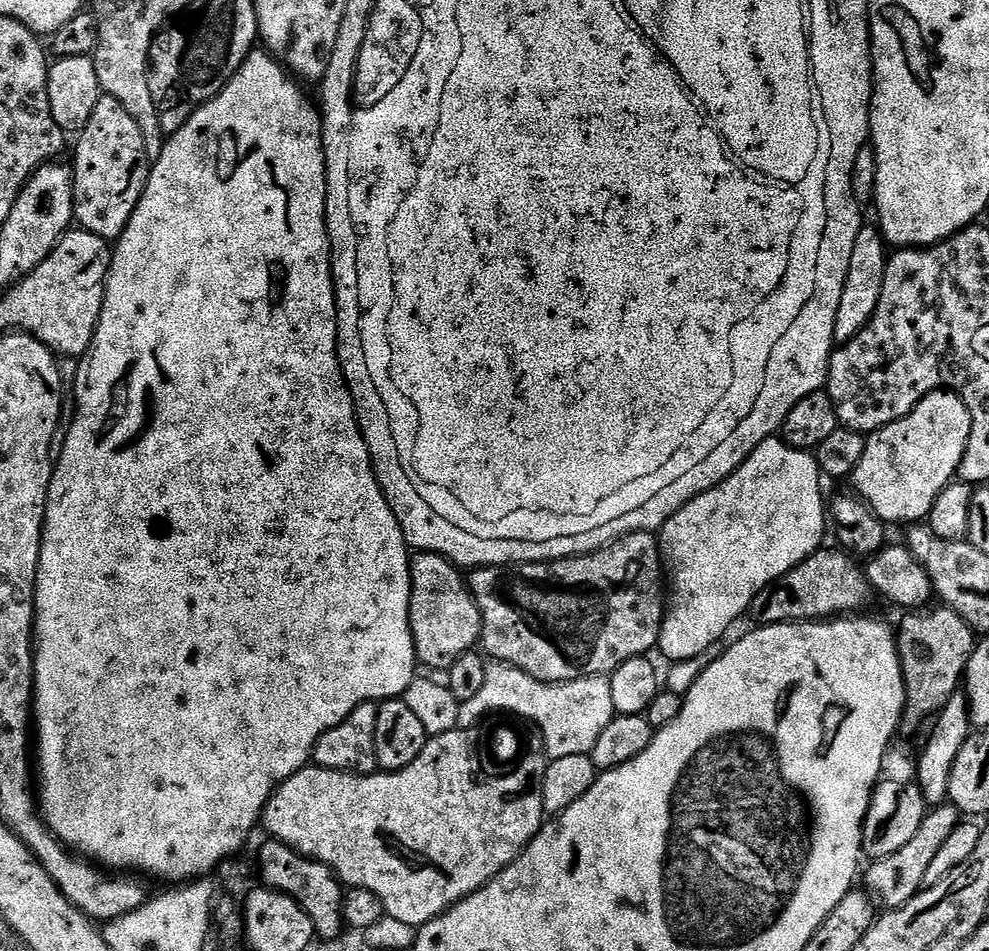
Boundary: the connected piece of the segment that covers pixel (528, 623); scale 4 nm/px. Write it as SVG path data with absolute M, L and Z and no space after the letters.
M630 532L627 536L613 539L607 546L601 546L596 551L587 554L572 554L567 558L552 558L547 562L534 564L480 566L473 572L476 573L467 577L468 589L472 591L478 610L482 614L480 644L483 651L493 661L514 666L518 670L530 674L530 678L535 680L541 680L547 684L565 684L571 680L586 678L587 676L608 676L618 666L622 666L634 658L639 656L647 657L649 655L648 651L651 648L653 651L659 645L660 627L664 621L666 607L666 572L662 567L660 541L652 532Z

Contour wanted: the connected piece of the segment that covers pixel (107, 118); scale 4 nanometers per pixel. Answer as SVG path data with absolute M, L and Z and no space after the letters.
M102 94L78 139L76 161L70 164L75 223L85 232L115 242L126 230L148 185L150 153L146 150L144 135L138 130L138 122L126 114L126 106L122 106L118 98Z

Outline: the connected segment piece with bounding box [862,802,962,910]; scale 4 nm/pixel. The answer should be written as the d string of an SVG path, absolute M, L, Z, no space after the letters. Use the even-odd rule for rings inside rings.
M950 802L933 807L925 815L922 826L918 826L918 834L914 834L914 838L910 838L910 842L906 842L902 850L869 863L868 873L866 873L866 868L862 876L862 880L868 883L867 891L881 905L884 903L883 907L888 910L901 908L906 902L910 902L910 898L914 898L916 893L921 891L922 881L926 878L926 870L930 870L930 862L934 862L934 857L938 855L942 842L946 842L946 838L950 838L950 834L961 823L962 813Z

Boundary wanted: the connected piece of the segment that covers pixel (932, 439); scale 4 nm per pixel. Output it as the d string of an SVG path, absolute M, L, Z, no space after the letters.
M928 392L905 416L881 423L866 439L862 460L852 471L855 495L865 500L885 525L912 526L927 521L942 490L960 471L960 459L968 449L970 414L955 392Z

